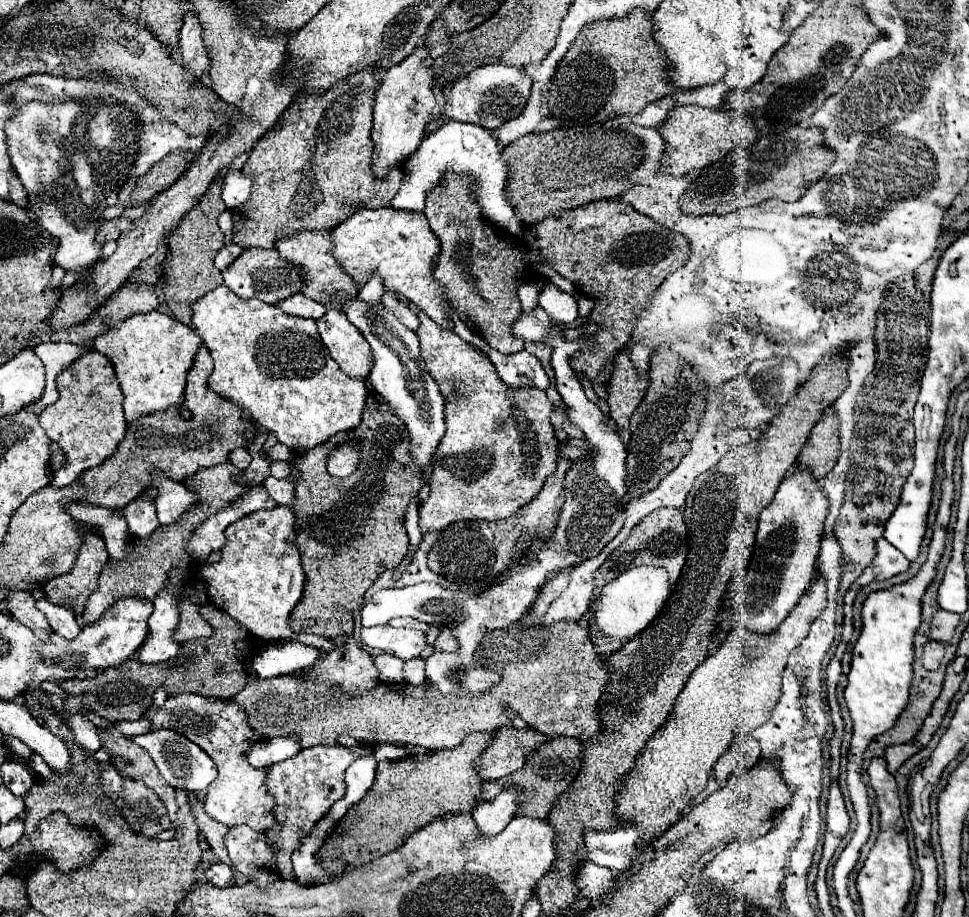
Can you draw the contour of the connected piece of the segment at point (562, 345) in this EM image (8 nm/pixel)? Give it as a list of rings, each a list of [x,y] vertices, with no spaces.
[[[542,308],[522,312],[520,318],[516,318],[516,324],[512,326],[514,338],[522,342],[538,340],[552,348],[552,368],[556,372],[556,388],[562,396],[566,414],[585,434],[585,439],[592,444],[590,454],[578,460],[566,476],[566,502],[562,506],[562,512],[558,516],[558,524],[552,536],[546,538],[544,548],[530,560],[522,558],[514,568],[506,572],[506,580],[496,582],[494,586],[488,586],[484,592],[452,592],[432,582],[406,586],[406,588],[378,590],[370,598],[370,602],[364,604],[362,626],[388,624],[388,620],[396,616],[412,616],[422,622],[448,626],[454,632],[456,640],[460,642],[458,658],[466,660],[468,654],[474,654],[474,650],[480,646],[482,638],[488,632],[506,628],[524,618],[524,614],[530,610],[532,602],[536,600],[550,572],[574,568],[580,562],[594,558],[620,532],[624,524],[624,514],[626,514],[626,502],[624,502],[626,482],[624,480],[626,480],[628,452],[626,452],[626,446],[620,442],[616,428],[612,426],[612,420],[606,418],[600,412],[600,408],[586,398],[582,384],[572,374],[572,368],[568,364],[570,354],[584,350],[586,347],[591,348],[595,346],[595,343],[584,337],[568,340],[562,332],[564,332],[564,324],[558,324],[556,320],[552,320]]]

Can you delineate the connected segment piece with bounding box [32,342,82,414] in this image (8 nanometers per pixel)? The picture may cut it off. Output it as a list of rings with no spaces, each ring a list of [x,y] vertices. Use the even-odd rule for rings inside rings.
[[[42,342],[42,344],[36,344],[32,350],[46,366],[46,388],[44,388],[42,398],[36,402],[36,414],[40,414],[48,404],[52,404],[58,398],[56,376],[64,368],[68,368],[70,362],[74,362],[76,358],[82,356],[82,348],[68,344],[68,342],[56,342],[56,344]]]

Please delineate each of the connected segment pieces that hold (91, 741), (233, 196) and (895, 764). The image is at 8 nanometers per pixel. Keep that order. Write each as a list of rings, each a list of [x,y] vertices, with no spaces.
[[[64,714],[64,720],[68,722],[68,726],[70,726],[78,746],[82,746],[88,752],[96,752],[102,746],[100,738],[98,738],[98,728],[96,728],[96,724],[88,716],[82,716],[82,714],[66,716]]]
[[[228,170],[222,186],[222,200],[228,208],[242,206],[252,194],[252,178],[242,170]]]
[[[890,746],[888,750],[886,750],[886,762],[888,762],[888,770],[894,774],[910,756],[914,756],[918,752],[918,748],[914,748],[914,746]]]

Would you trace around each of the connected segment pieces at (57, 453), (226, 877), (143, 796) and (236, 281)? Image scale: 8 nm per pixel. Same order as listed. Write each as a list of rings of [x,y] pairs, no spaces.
[[[52,442],[52,456],[50,456],[50,466],[52,466],[52,470],[60,470],[62,466],[64,466],[64,462],[66,462],[66,458],[64,458],[64,450],[56,444],[56,442]]]
[[[216,862],[216,864],[212,864],[212,866],[208,868],[206,878],[208,878],[210,884],[214,884],[214,886],[218,886],[218,888],[226,888],[226,886],[232,886],[232,884],[234,884],[234,876],[232,876],[230,866],[220,864],[220,862]]]
[[[124,778],[124,802],[124,816],[136,834],[154,838],[162,830],[170,828],[164,804],[144,782]]]
[[[248,248],[228,266],[228,270],[222,272],[224,284],[236,292],[240,298],[260,298],[262,302],[276,304],[282,298],[288,298],[290,294],[302,292],[302,278],[298,274],[298,268],[290,262],[280,262],[276,250],[266,248]]]

